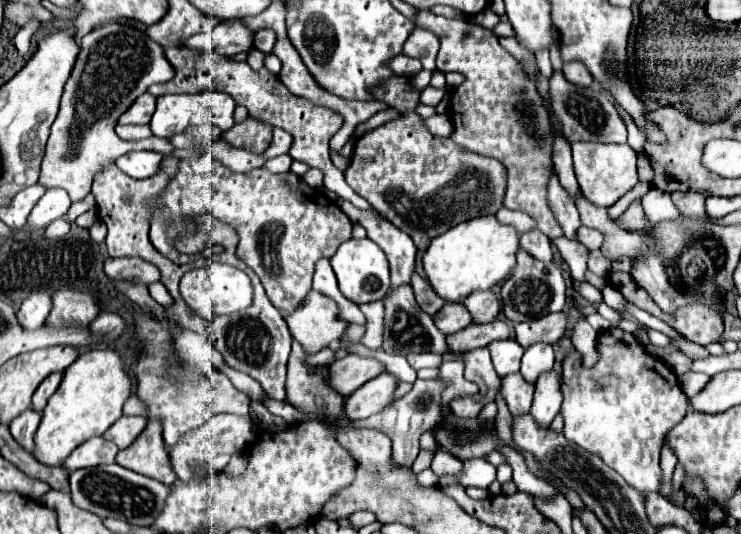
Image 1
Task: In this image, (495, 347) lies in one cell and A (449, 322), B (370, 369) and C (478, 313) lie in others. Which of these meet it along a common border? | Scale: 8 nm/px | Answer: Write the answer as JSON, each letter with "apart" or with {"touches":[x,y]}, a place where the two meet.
{"A":"apart","B":"apart","C":"apart"}

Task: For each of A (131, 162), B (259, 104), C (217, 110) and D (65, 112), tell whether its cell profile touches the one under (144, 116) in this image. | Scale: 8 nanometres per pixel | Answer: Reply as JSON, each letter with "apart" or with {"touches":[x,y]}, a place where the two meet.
{"A":"apart","B":{"touches":[151,94]},"C":{"touches":[154,110]},"D":{"touches":[130,106]}}

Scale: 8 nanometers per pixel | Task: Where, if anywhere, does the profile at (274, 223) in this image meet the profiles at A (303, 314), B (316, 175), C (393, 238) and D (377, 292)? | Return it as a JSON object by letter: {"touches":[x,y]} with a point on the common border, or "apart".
{"A":{"touches":[298,303]},"B":{"touches":[309,185]},"C":{"touches":[344,212]},"D":{"touches":[339,246]}}

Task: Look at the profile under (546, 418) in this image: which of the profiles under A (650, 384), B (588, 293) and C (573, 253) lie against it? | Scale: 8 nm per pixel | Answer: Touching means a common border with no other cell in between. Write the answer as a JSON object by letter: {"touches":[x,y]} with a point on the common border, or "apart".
{"A":{"touches":[561,391]},"B":"apart","C":"apart"}

